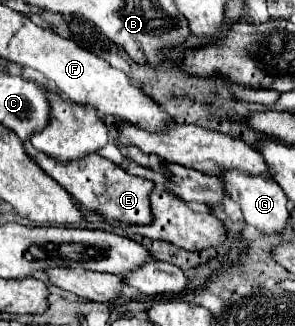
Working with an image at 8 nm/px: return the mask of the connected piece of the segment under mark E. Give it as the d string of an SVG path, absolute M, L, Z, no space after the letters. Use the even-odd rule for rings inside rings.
M25 141L25 147L27 153L45 169L45 173L49 173L63 189L67 189L87 211L93 211L107 221L121 221L127 225L149 225L153 221L149 195L155 185L151 185L151 181L143 181L143 177L131 177L125 169L97 153L91 153L81 161L57 163L45 153L33 149L29 141Z

